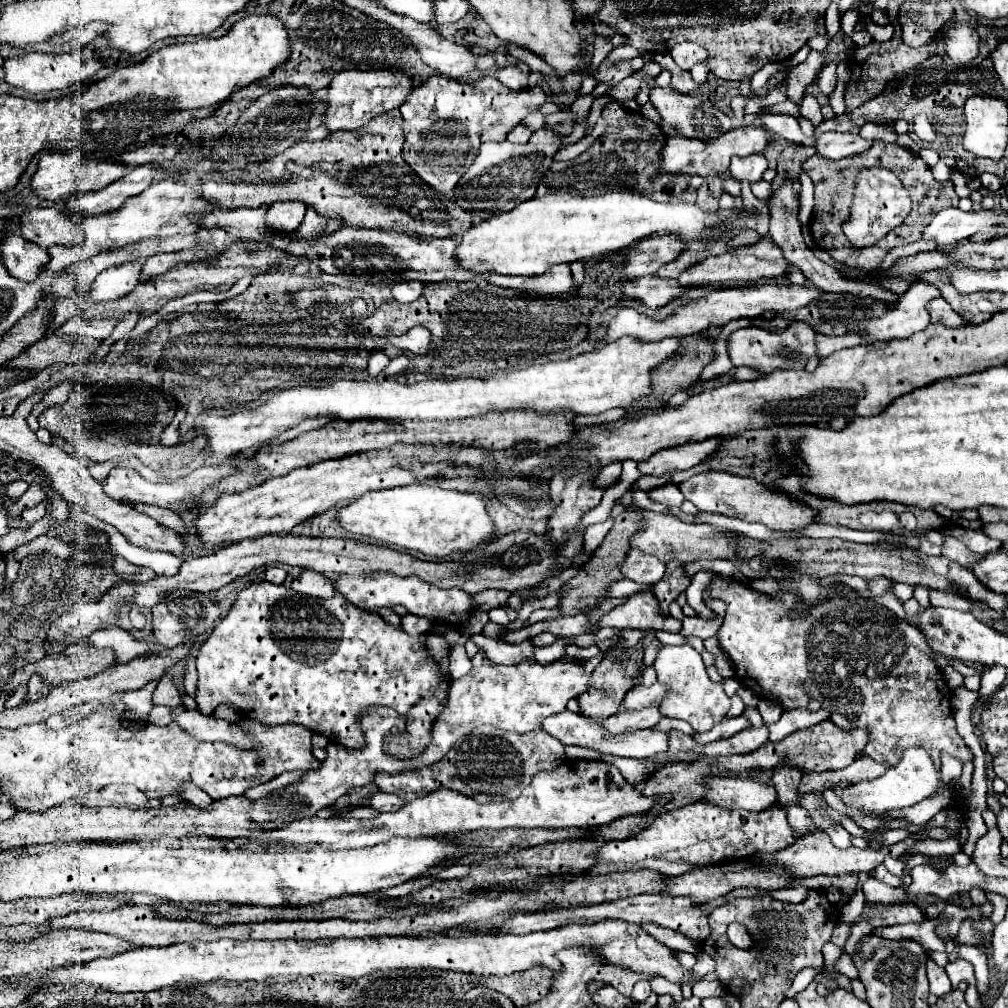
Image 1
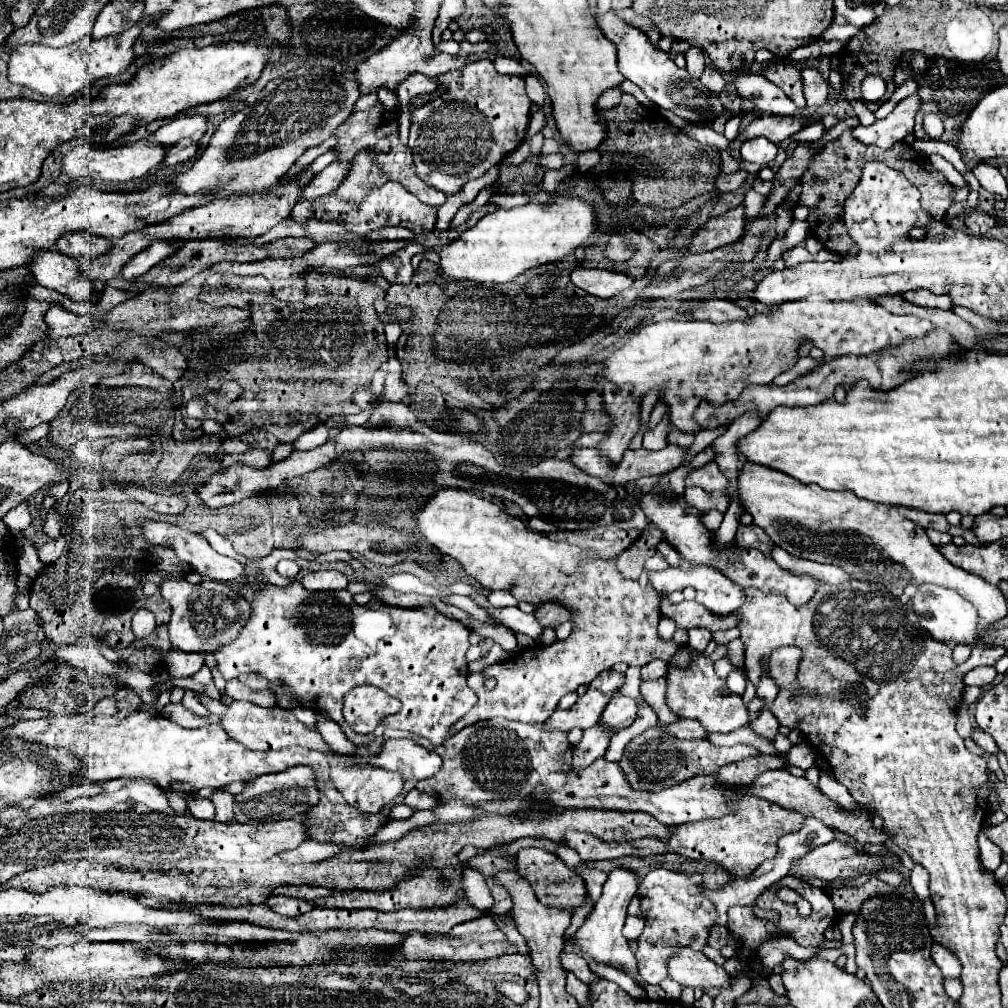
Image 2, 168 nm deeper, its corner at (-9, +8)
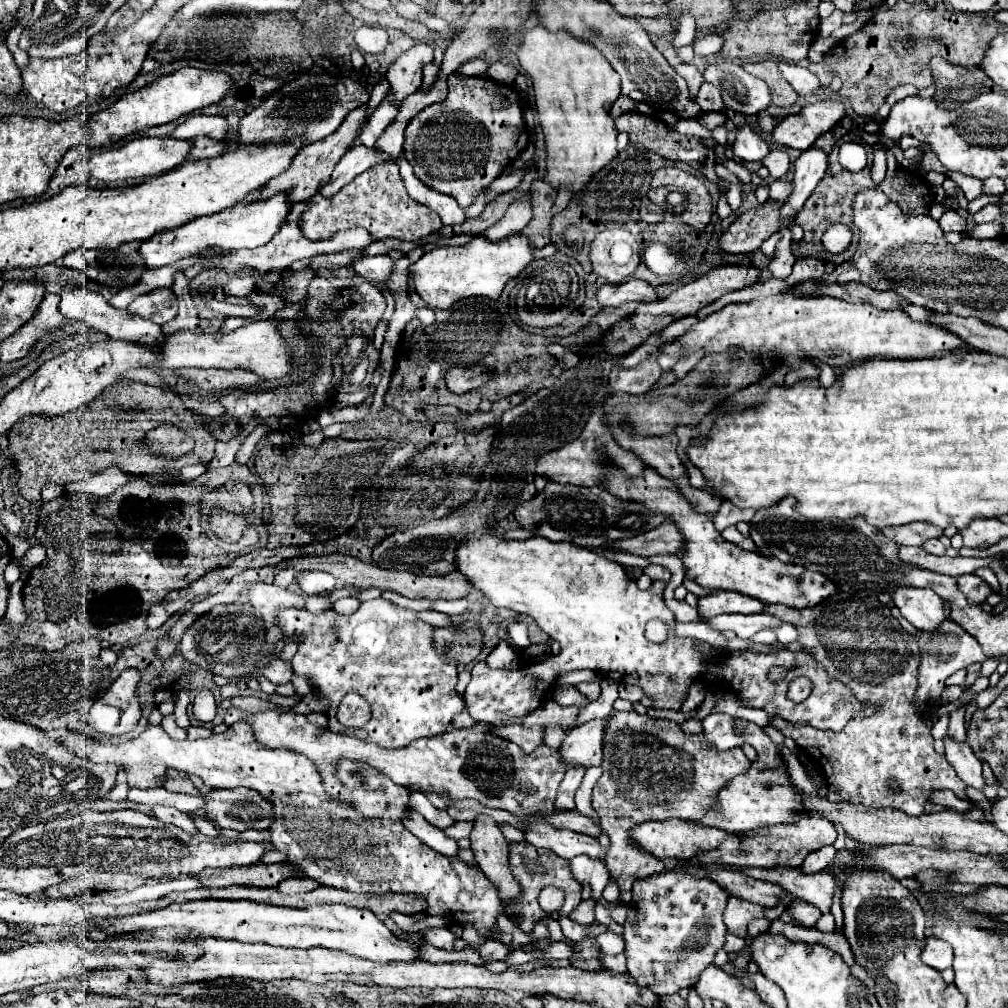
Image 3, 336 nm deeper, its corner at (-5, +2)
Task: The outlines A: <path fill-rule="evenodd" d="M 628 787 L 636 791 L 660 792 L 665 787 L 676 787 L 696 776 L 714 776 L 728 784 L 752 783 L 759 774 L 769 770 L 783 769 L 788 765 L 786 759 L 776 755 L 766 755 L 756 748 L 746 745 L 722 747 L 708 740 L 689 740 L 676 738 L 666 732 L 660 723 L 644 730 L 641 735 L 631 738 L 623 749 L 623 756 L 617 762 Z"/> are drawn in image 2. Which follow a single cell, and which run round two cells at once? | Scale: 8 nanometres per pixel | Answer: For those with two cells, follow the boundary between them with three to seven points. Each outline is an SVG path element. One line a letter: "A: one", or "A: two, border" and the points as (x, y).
A: two, border (760, 753), (749, 758), (727, 763), (716, 774)

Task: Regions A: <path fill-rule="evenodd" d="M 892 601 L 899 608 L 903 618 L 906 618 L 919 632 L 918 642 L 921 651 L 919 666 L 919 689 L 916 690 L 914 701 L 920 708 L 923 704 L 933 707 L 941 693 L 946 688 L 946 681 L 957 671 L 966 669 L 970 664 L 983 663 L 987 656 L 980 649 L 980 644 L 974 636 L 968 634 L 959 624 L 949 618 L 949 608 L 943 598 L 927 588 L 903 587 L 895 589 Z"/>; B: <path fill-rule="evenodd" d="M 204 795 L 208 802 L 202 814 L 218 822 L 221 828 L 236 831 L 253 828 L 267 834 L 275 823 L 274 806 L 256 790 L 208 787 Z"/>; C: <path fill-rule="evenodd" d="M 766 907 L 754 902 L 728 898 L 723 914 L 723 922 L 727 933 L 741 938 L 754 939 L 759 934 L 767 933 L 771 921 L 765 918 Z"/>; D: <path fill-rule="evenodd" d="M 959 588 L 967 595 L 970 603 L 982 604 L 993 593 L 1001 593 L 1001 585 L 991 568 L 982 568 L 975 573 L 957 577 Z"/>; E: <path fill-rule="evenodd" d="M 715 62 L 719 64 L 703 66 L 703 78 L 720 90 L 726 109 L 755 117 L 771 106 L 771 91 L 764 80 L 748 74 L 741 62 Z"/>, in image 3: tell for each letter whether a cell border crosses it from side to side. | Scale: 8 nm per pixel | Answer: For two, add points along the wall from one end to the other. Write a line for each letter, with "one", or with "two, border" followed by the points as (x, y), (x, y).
A: two, border (949, 618), (936, 629), (919, 633)
B: one
C: two, border (764, 918), (758, 917), (748, 924), (746, 927), (748, 938)
D: two, border (973, 573), (978, 575), (993, 591)
E: one

